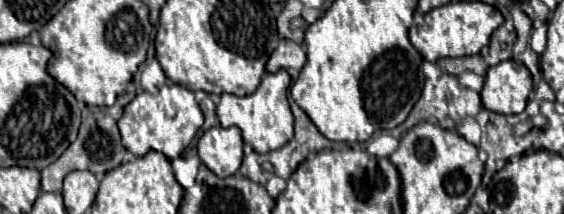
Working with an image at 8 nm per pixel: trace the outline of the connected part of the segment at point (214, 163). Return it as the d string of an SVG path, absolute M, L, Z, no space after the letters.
M216 126L198 140L198 156L218 178L228 178L242 164L242 146L242 134L236 126Z

